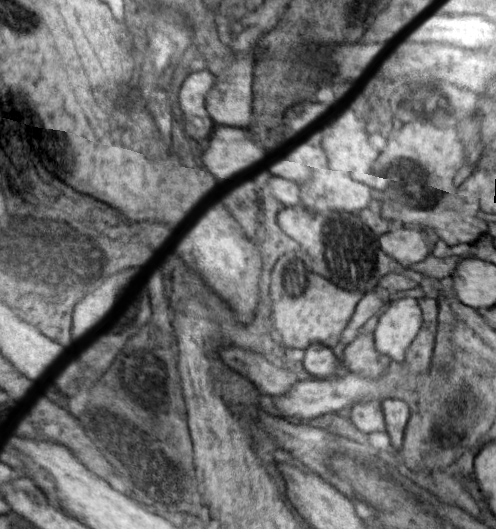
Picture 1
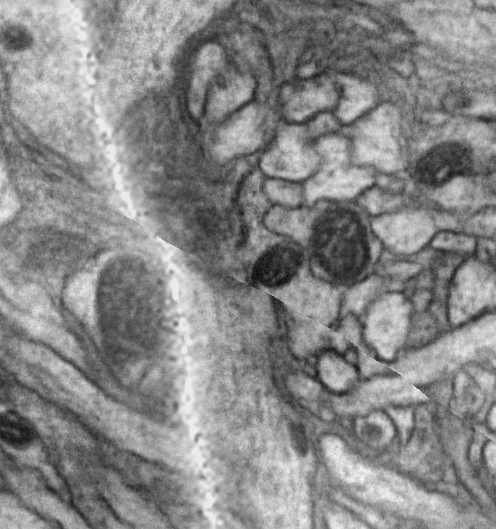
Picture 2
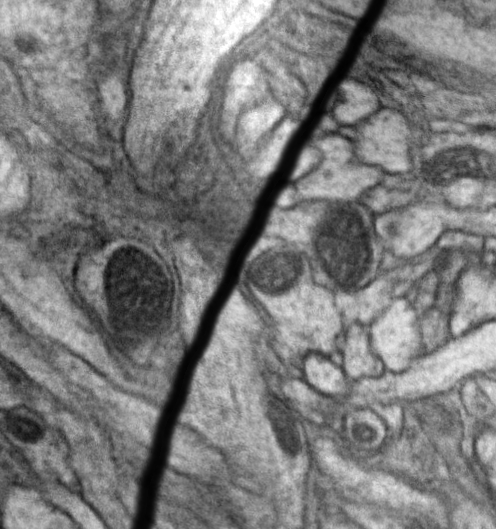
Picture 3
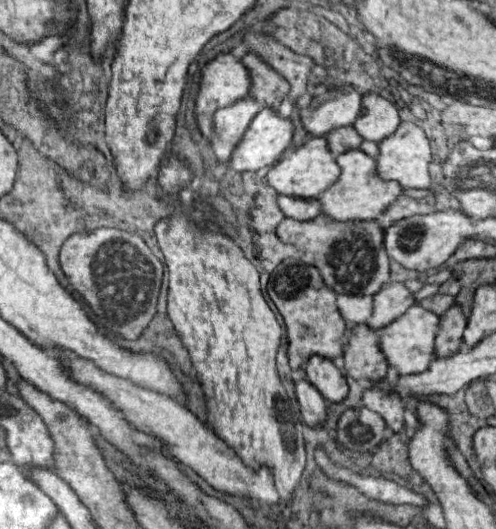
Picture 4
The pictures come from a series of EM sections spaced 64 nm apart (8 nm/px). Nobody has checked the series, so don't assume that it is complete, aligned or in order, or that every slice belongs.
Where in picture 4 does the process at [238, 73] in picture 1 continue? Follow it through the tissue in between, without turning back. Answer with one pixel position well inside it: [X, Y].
[232, 124]

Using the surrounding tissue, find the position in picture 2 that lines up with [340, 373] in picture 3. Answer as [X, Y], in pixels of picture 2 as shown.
[353, 371]

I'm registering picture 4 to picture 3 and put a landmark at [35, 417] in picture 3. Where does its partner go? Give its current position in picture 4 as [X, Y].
[11, 398]

